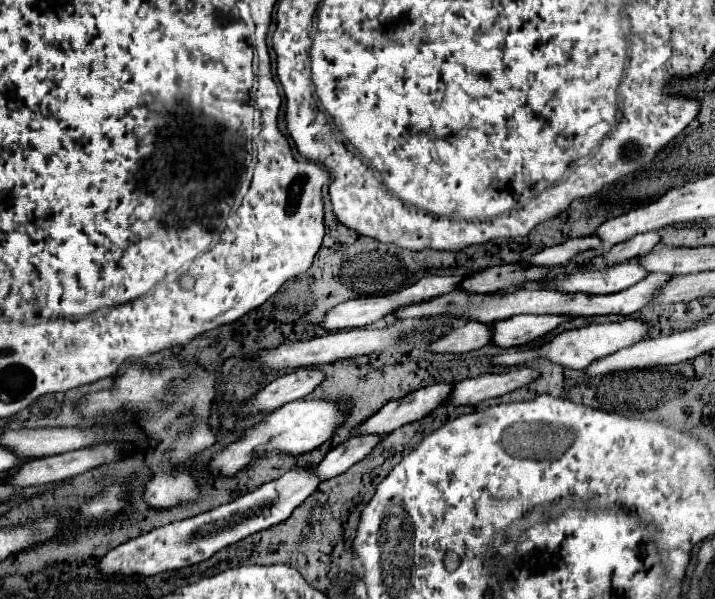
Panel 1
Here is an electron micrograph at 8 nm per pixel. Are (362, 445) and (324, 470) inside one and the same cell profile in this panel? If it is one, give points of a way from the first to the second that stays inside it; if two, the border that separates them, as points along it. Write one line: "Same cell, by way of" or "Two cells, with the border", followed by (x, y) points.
Same cell, by way of (327, 468)

